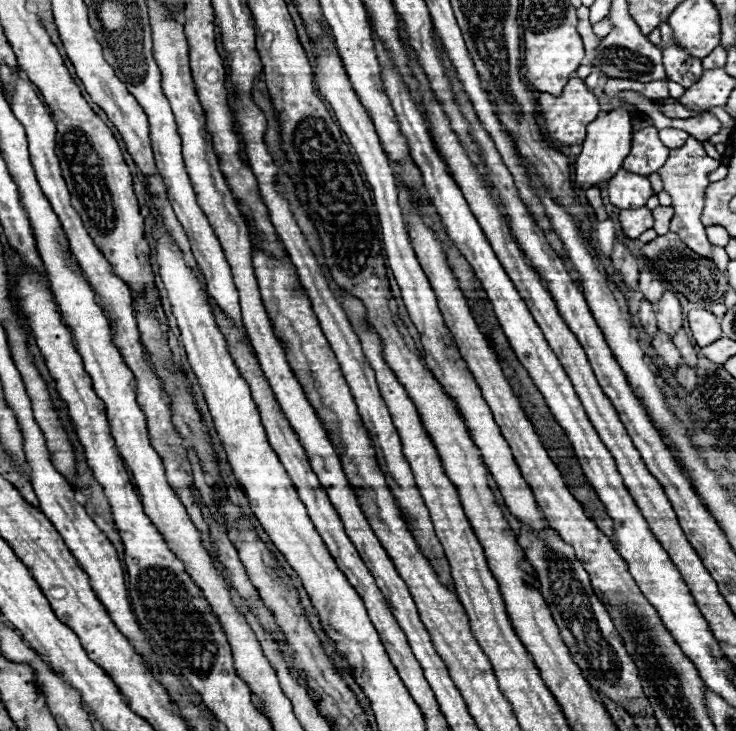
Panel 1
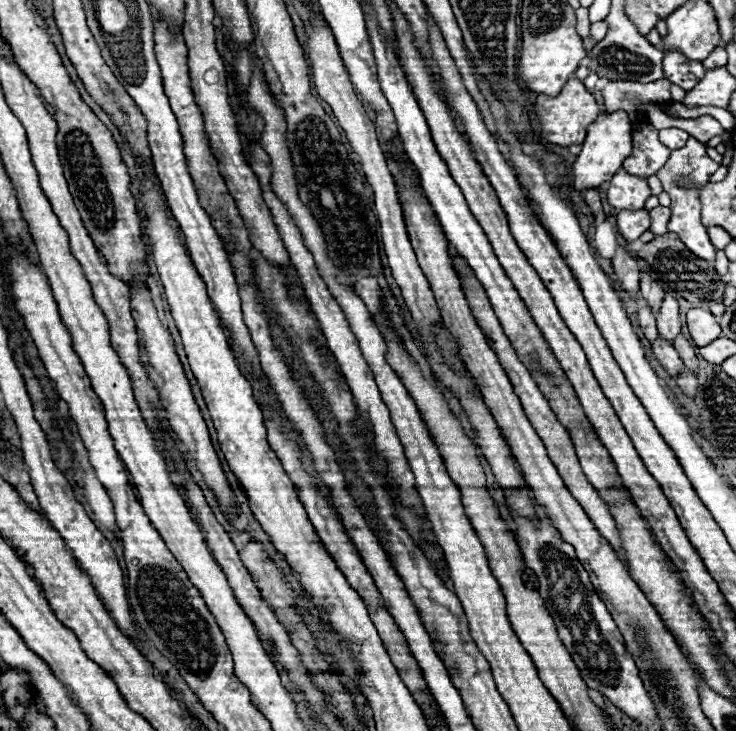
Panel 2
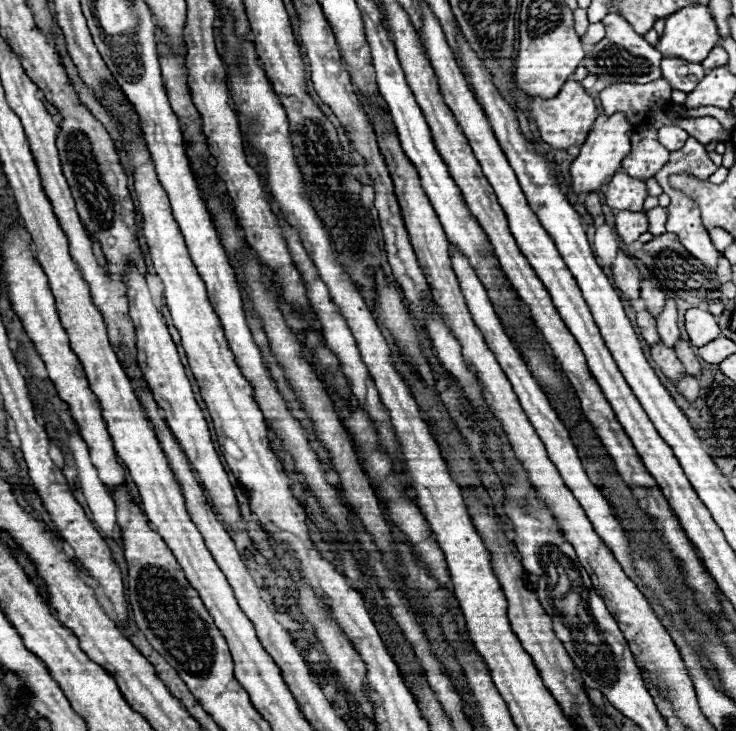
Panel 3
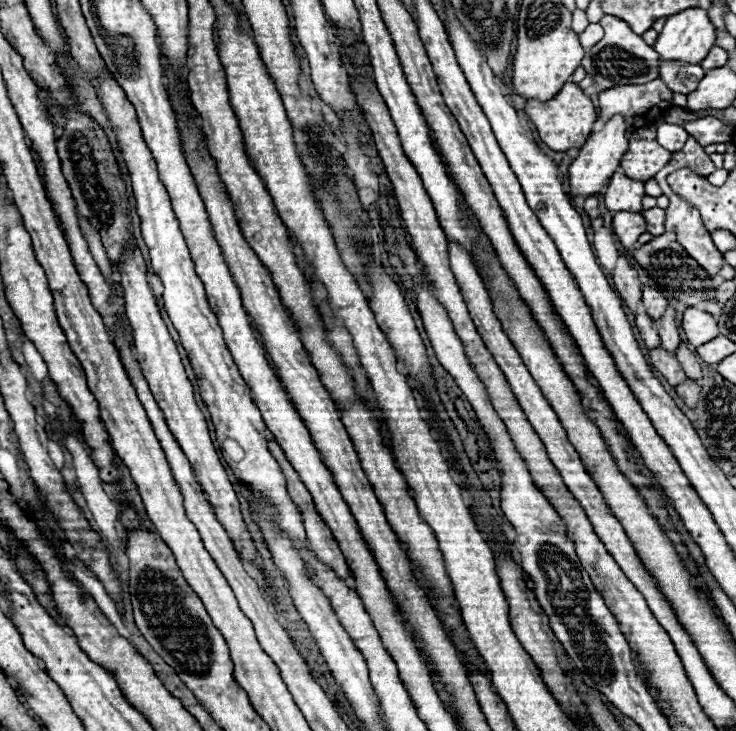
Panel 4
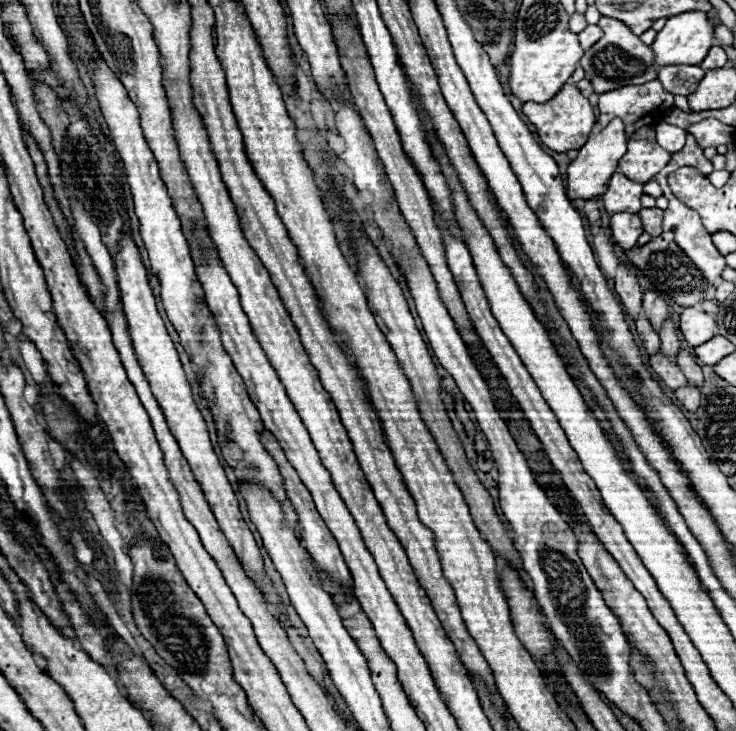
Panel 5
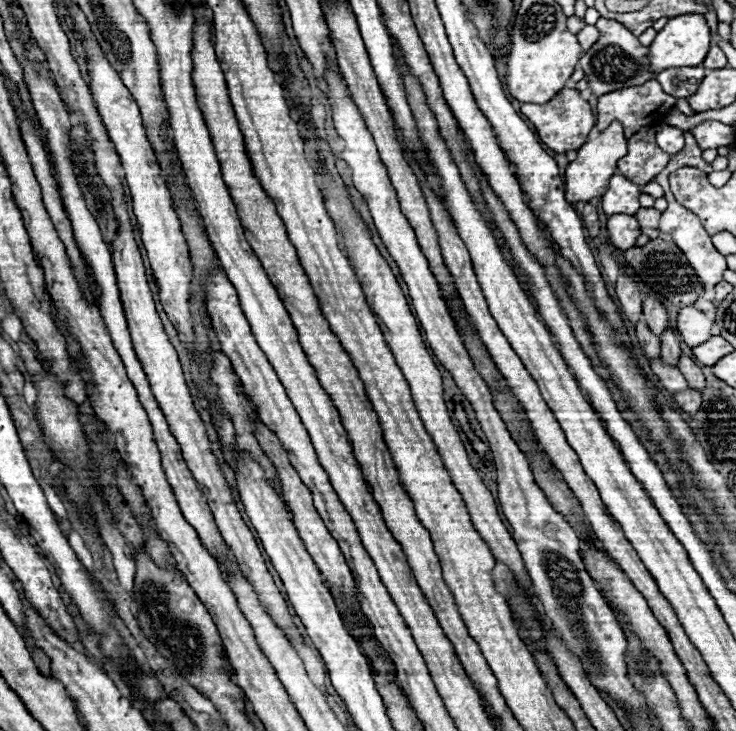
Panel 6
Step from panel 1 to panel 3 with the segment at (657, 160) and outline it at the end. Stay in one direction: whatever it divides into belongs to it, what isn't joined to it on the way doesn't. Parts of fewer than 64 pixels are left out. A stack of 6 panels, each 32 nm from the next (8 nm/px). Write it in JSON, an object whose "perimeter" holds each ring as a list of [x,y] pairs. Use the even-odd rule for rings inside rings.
{"perimeter":[[[644,126],[642,130],[632,134],[632,150],[622,160],[622,168],[628,176],[638,180],[648,180],[656,176],[656,172],[668,162],[670,150],[666,150],[658,142],[658,134],[654,126]]]}

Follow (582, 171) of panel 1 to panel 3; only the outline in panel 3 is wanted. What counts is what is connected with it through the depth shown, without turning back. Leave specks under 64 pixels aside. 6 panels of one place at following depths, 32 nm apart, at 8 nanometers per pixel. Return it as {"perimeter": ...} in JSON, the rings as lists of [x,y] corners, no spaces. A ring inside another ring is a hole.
{"perimeter":[[[614,114],[606,118],[602,124],[594,126],[580,148],[578,158],[570,166],[570,176],[572,176],[572,192],[574,194],[588,194],[588,192],[600,192],[604,186],[612,180],[616,170],[620,168],[622,158],[630,152],[630,124],[626,122],[624,114]]]}

